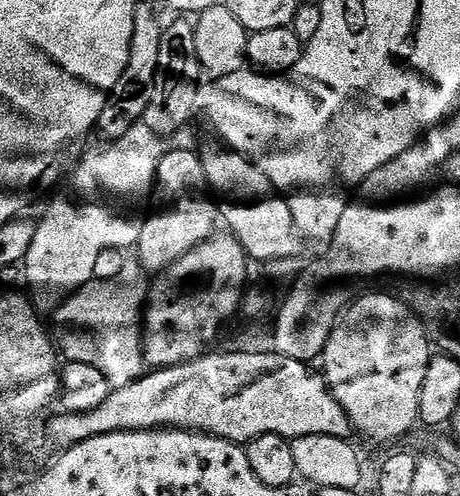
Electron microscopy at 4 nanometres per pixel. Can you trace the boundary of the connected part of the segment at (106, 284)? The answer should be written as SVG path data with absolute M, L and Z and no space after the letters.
M143 122L136 124L120 140L105 143L100 153L92 152L81 155L74 171L71 173L72 184L88 200L108 200L108 204L80 204L76 206L72 199L60 196L46 208L42 218L36 223L34 239L22 262L22 269L30 285L36 288L56 288L58 295L70 295L58 308L54 322L60 332L68 335L68 340L59 341L58 348L63 359L68 362L86 362L94 366L108 382L109 389L128 386L130 382L143 376L146 371L144 362L144 341L142 339L143 311L147 305L148 292L151 288L147 269L139 261L128 260L122 266L118 276L112 279L95 279L94 269L98 254L107 248L121 250L135 249L142 234L144 220L131 216L128 212L116 212L120 200L140 200L148 191L153 191L156 183L156 168L166 151L165 141L150 130Z

